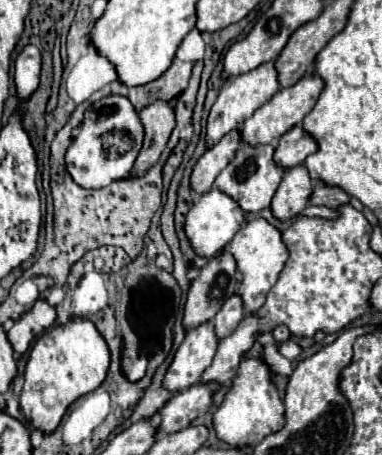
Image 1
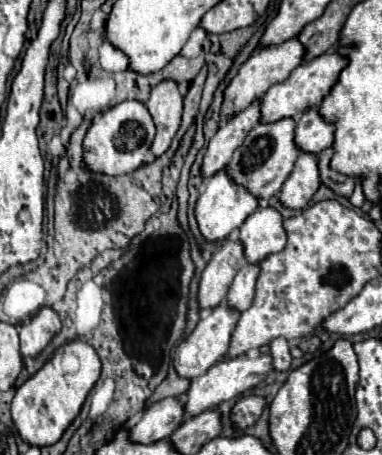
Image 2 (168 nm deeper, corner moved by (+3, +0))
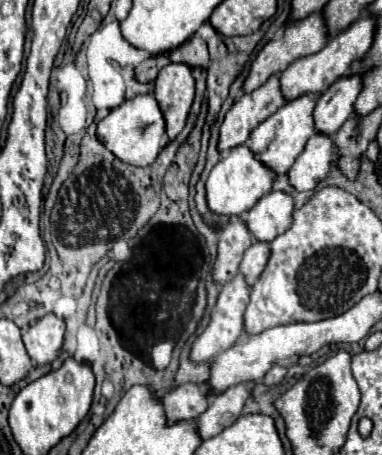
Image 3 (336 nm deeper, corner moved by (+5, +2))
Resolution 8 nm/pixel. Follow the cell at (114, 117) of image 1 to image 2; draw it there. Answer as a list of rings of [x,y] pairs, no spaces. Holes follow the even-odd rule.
[[[126,100],[110,110],[106,110],[100,118],[96,118],[84,138],[84,162],[90,170],[98,170],[100,174],[128,174],[144,164],[144,158],[154,142],[154,122],[148,108],[138,100]]]

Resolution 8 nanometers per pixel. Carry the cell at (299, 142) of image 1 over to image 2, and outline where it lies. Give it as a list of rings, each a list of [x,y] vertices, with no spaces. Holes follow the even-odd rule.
[[[308,108],[296,124],[296,142],[302,152],[310,150],[312,154],[320,154],[326,146],[334,142],[334,122],[322,118],[320,108]]]

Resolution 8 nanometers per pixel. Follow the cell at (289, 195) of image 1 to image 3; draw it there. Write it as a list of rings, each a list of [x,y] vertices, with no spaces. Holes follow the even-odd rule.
[[[312,134],[306,142],[304,152],[296,158],[294,166],[288,170],[288,182],[296,192],[310,192],[320,180],[330,172],[336,148],[332,140],[324,134]]]

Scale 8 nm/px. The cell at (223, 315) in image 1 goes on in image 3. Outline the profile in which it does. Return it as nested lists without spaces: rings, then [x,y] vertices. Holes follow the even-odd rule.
[[[254,242],[244,252],[244,258],[240,262],[240,274],[244,274],[244,280],[248,280],[250,288],[260,278],[260,272],[264,270],[264,266],[268,262],[268,256],[270,256],[270,248],[268,248],[266,242]]]

